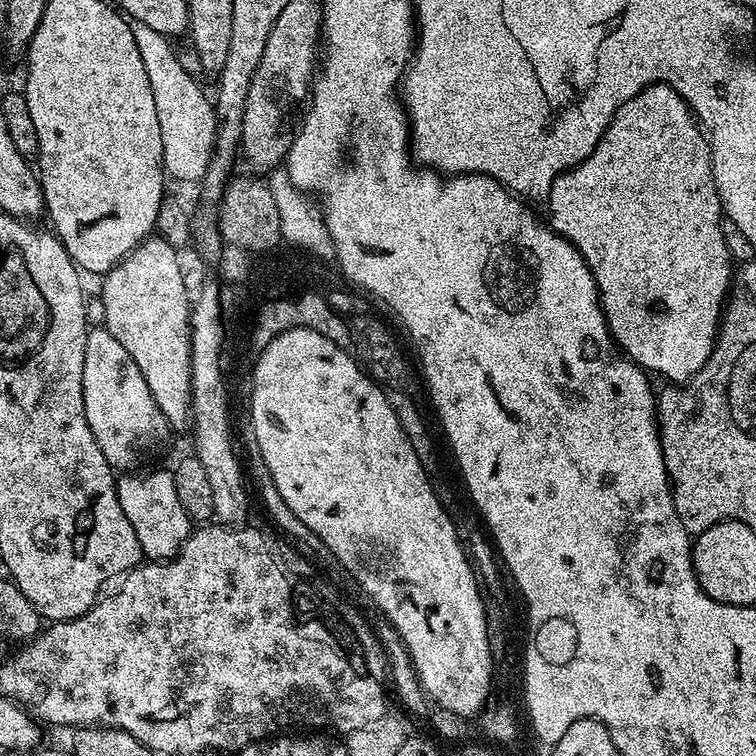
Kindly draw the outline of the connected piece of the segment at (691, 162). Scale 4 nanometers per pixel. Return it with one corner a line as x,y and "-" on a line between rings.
652,84
634,98
630,98
614,114
598,146
594,146
590,158
586,158
577,168
572,168
569,172
563,172
561,176
556,177
554,186
546,198
547,204
548,212
552,215
552,220
550,219
552,231
559,236
565,236
580,251
586,266
590,266
594,274
594,282
598,286
600,305
604,308
608,329
620,351
645,372
649,374
657,372
658,375
668,379
665,381
676,386
698,374
698,370
702,370
706,358
710,358
716,345
724,301
732,283
734,261
726,250
726,242
722,238
720,225
722,209
712,173
712,150
708,147
708,137
704,135
696,117
692,115
688,103
669,84

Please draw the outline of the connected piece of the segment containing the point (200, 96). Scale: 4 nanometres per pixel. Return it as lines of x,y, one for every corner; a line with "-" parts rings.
135,23
132,33
138,45
138,54
146,67
150,88
157,107
158,126
161,127
163,162
165,173
178,179
201,181
212,157
212,145
216,143
216,110
213,101
200,89
200,84
184,69
176,56
169,37

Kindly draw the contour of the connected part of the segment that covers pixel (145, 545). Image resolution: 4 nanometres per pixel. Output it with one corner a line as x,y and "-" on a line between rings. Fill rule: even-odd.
171,471
135,472
121,475
116,481
122,514
126,514
130,526
134,526
140,551
149,561
170,560
192,535
194,521
186,514
186,510
182,510
182,502
178,502
178,490
174,486

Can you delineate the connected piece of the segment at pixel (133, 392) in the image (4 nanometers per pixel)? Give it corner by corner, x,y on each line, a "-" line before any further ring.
103,326
91,327
86,338
83,406
94,440
114,470
131,469
136,460
137,448
146,450
160,444
172,432
165,415
158,410
134,358
131,358
122,344

